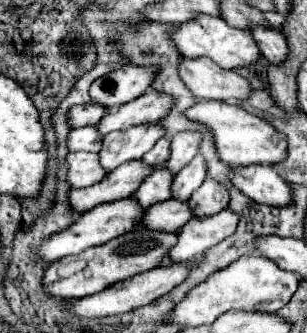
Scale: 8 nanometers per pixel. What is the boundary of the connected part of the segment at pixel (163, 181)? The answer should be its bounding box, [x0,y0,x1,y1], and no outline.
[135,170,173,206]

